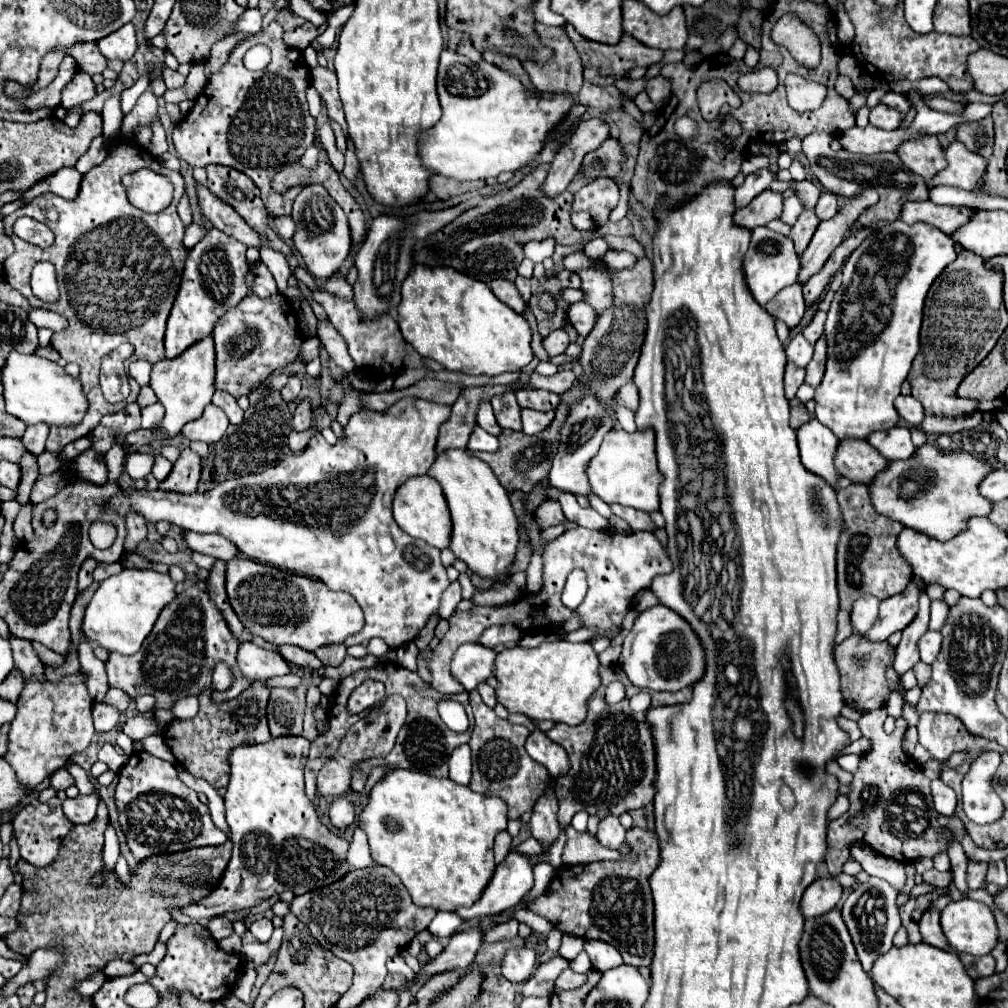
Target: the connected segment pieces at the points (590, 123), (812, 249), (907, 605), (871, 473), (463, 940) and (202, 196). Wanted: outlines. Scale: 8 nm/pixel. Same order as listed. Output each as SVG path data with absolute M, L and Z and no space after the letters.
M601 118L583 120L571 134L569 142L555 154L549 176L543 184L543 192L553 196L565 190L569 182L575 178L583 162L583 156L593 152L607 136L609 136L609 126Z
M875 188L863 190L857 196L849 198L843 202L841 210L833 220L825 220L817 226L817 232L813 234L807 250L801 254L801 272L799 272L799 282L803 284L809 276L817 274L821 266L827 262L831 252L843 242L845 234L853 228L855 220L871 206L875 206L879 200L879 194Z
M911 582L897 596L885 598L879 604L879 618L875 620L873 628L863 636L871 642L881 642L881 640L887 640L893 632L901 632L917 616L919 594L921 590L915 586L915 582Z
M843 440L837 446L835 466L839 472L857 484L871 484L873 478L889 466L867 440Z
M473 926L473 928L463 930L463 932L453 934L449 938L449 944L447 944L445 952L441 952L433 960L429 960L421 968L417 978L413 982L409 982L409 984L425 982L435 974L449 972L449 970L455 970L455 968L467 968L475 960L479 944L481 944L481 928L479 926Z
M199 184L199 206L203 210L203 216L219 230L223 230L225 234L237 238L239 242L243 242L247 248L261 248L261 238L259 234L247 226L245 220L241 220L241 216L237 216L237 212L217 200L215 194L211 194L205 186Z

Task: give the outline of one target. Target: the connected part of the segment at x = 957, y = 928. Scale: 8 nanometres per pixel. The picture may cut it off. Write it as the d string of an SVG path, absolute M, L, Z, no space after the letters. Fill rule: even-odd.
M971 898L949 902L941 912L941 928L955 952L973 956L989 954L999 938L993 912Z

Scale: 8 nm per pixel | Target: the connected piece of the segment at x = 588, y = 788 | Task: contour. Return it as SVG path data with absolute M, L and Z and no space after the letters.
M601 696L601 710L599 712L591 710L589 716L585 718L585 724L579 724L575 728L569 728L567 724L555 724L547 732L547 736L549 736L549 740L553 740L559 746L563 746L567 750L567 754L569 754L569 760L571 760L569 774L563 776L563 778L557 778L557 782L553 786L557 802L559 802L559 824L563 828L571 824L573 814L579 812L579 810L585 810L585 812L595 814L599 818L605 818L609 814L621 816L623 812L643 808L653 800L653 796L655 796L653 780L657 776L653 734L649 732L647 714L635 714L629 708L629 698L625 698L619 704L607 706L603 696Z

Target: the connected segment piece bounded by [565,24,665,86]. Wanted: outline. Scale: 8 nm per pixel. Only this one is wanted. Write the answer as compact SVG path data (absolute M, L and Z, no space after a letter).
M571 24L565 26L565 32L569 34L571 42L575 44L577 52L579 52L579 56L581 56L581 60L583 60L583 68L585 68L585 70L583 70L583 76L585 76L585 80L589 80L589 82L593 82L593 84L599 84L599 86L611 86L611 84L615 84L615 80L623 78L629 70L633 70L633 68L637 68L637 66L649 68L649 66L661 62L661 58L663 58L663 54L665 54L665 52L661 52L661 50L657 50L657 48L649 48L649 46L641 44L639 40L635 40L635 38L629 36L629 34L623 34L623 38L621 38L619 44L609 46L609 44L599 44L599 42L593 42L593 40L583 38Z

